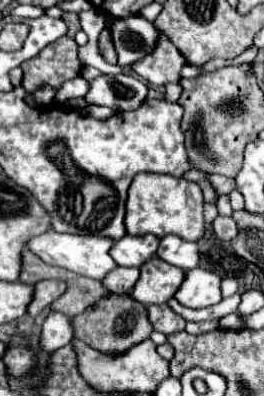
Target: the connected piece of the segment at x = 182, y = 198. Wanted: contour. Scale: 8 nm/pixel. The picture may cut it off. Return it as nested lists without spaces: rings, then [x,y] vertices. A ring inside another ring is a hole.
[[[138,174],[128,190],[126,232],[130,236],[154,234],[158,238],[176,234],[182,240],[198,242],[204,236],[204,198],[198,184],[168,174]]]

